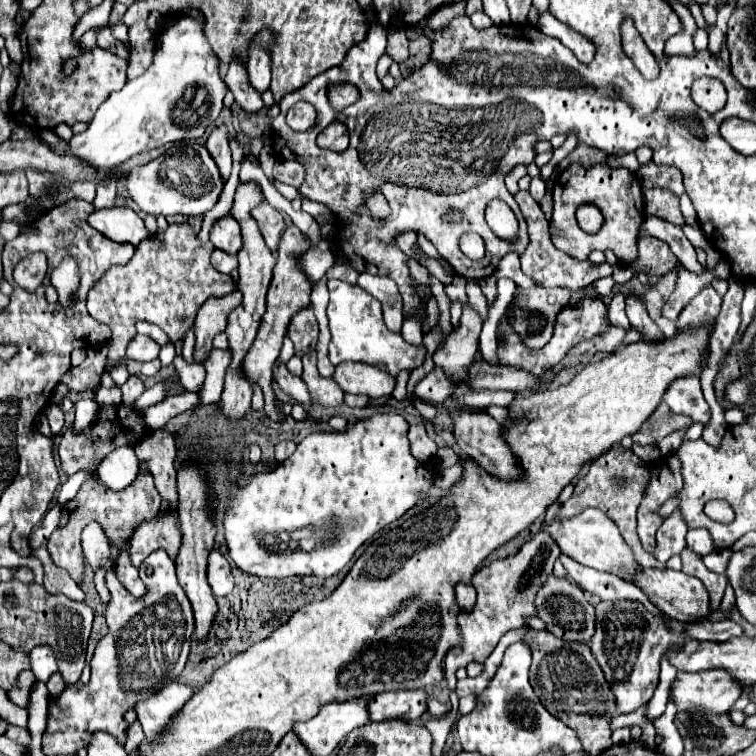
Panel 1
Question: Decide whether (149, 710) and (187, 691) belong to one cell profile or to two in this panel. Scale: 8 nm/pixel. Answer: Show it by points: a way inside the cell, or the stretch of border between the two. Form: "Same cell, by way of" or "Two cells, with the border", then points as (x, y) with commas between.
Same cell, by way of (168, 704)

